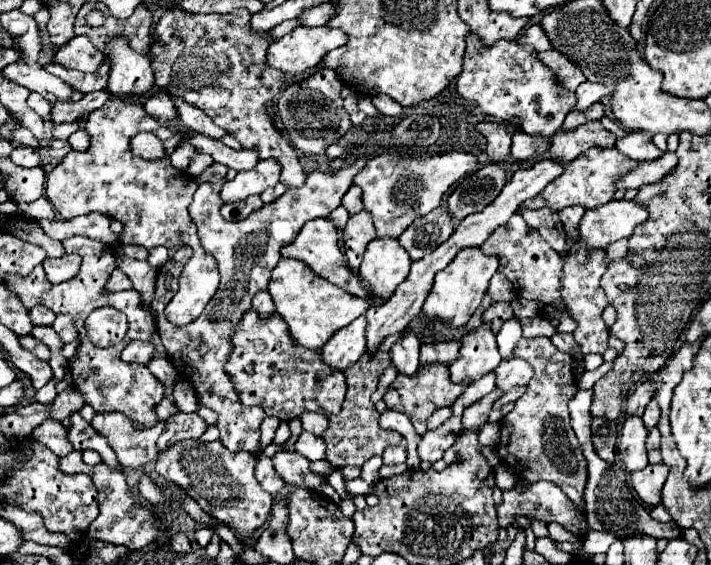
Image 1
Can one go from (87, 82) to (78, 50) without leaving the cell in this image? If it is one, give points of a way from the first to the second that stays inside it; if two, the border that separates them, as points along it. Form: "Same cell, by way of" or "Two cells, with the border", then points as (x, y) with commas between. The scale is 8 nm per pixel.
Two cells, with the border (53, 62), (67, 69), (74, 69), (83, 73), (94, 73), (97, 72), (97, 69), (106, 58)

